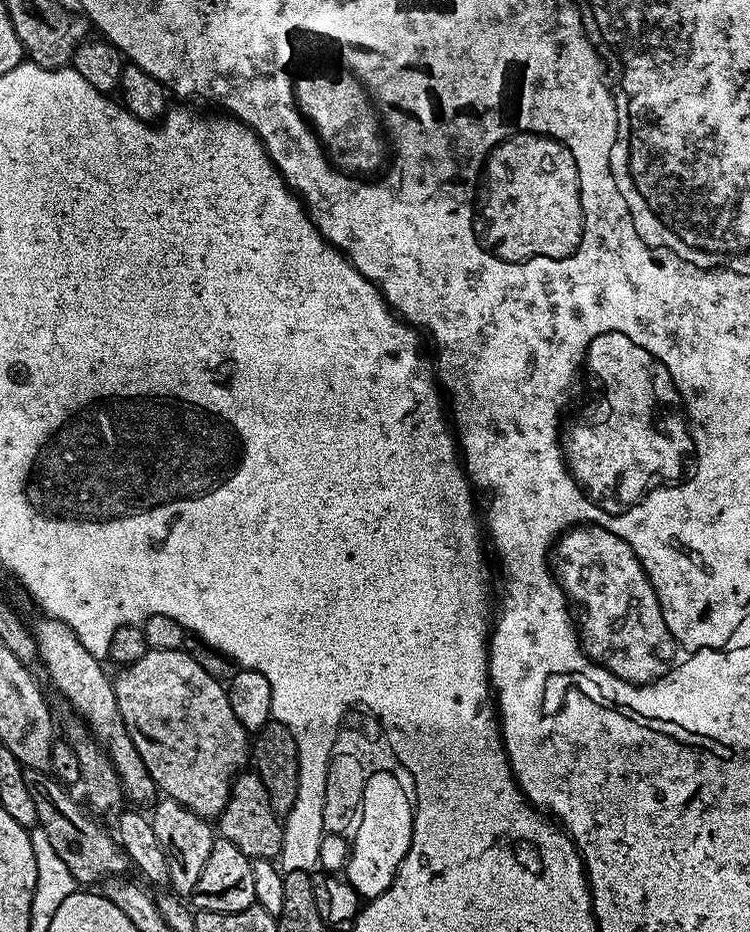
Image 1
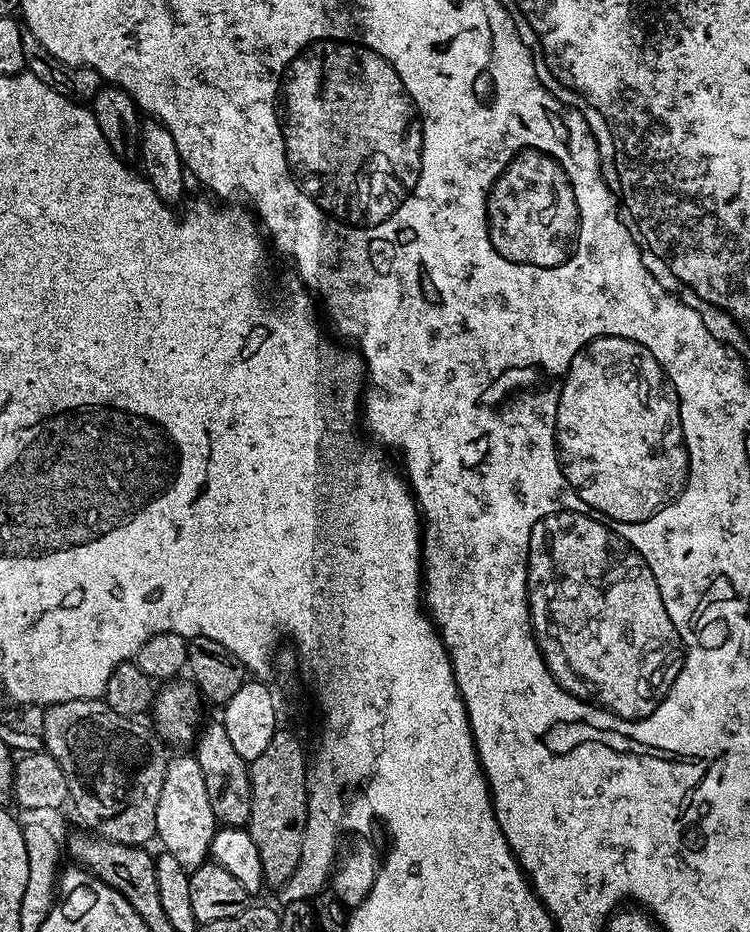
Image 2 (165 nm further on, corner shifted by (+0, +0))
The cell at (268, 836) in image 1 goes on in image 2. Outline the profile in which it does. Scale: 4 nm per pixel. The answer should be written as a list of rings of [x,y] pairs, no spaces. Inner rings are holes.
[[[216,718],[204,726],[195,737],[194,755],[198,766],[202,766],[202,778],[206,778],[206,794],[210,794],[210,806],[216,815],[217,825],[243,828],[252,813],[252,773],[249,761],[234,750],[223,719]]]

